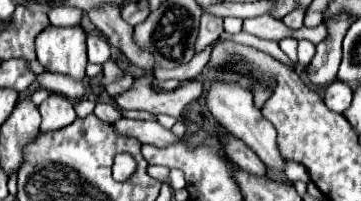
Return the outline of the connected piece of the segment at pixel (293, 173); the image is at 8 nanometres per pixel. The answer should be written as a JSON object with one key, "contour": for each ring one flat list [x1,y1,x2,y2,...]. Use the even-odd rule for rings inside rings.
{"contour":[[285,161,285,175,290,182,295,180,300,180,306,184,310,182,307,169,303,165,292,161]]}

